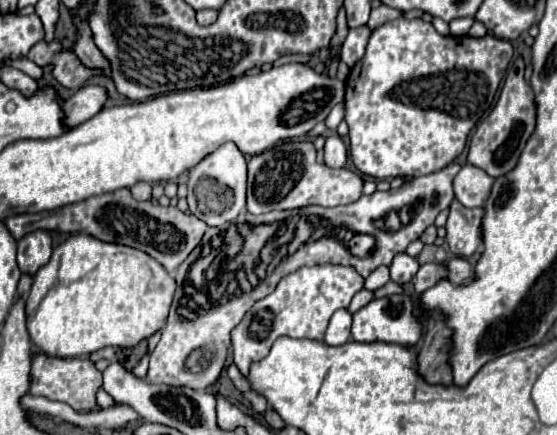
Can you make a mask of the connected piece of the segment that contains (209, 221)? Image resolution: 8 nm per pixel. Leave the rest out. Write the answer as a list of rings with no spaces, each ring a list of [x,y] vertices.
[[[227,142],[189,170],[187,182],[189,210],[207,226],[223,226],[235,220],[239,212],[245,208],[245,186],[247,186],[245,156],[241,154],[241,150],[237,150],[237,146],[233,146],[233,142]]]

